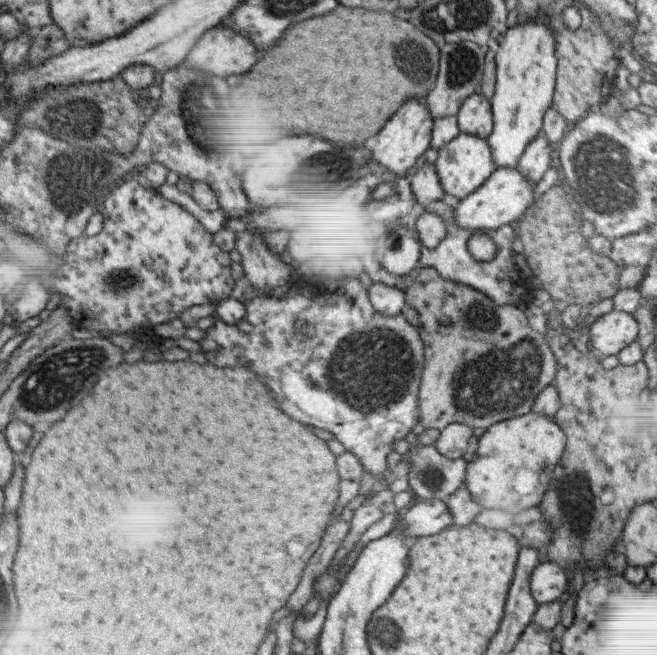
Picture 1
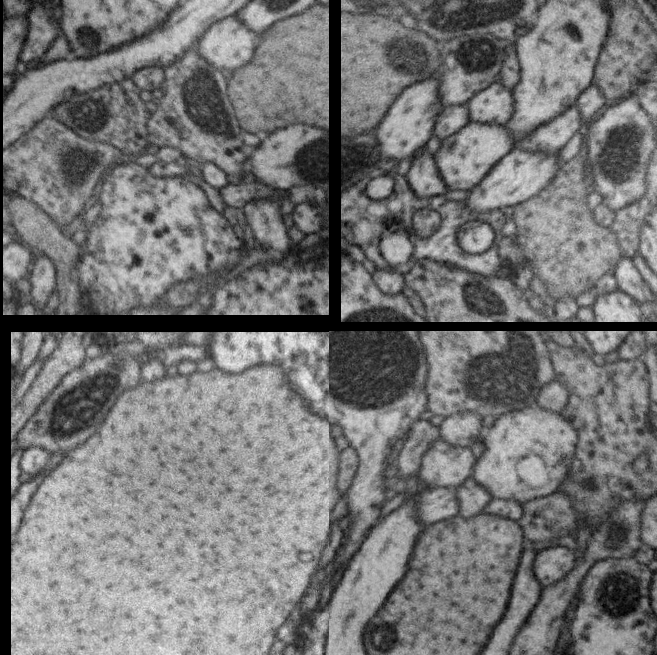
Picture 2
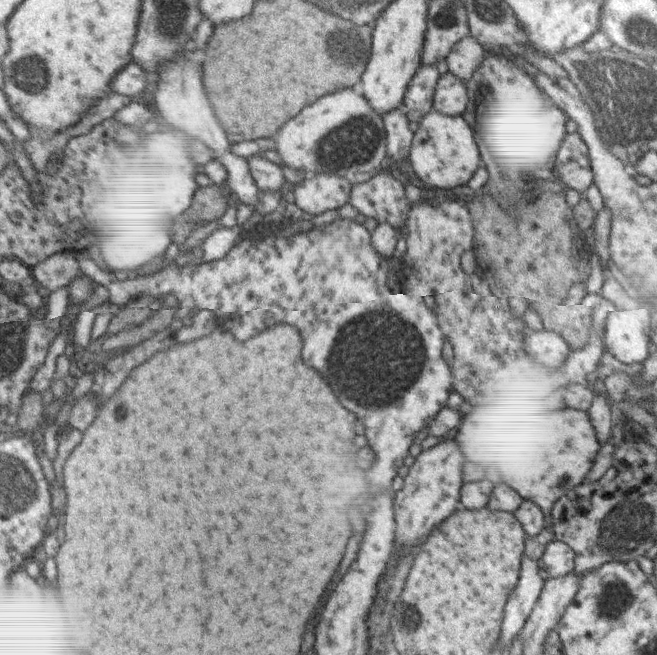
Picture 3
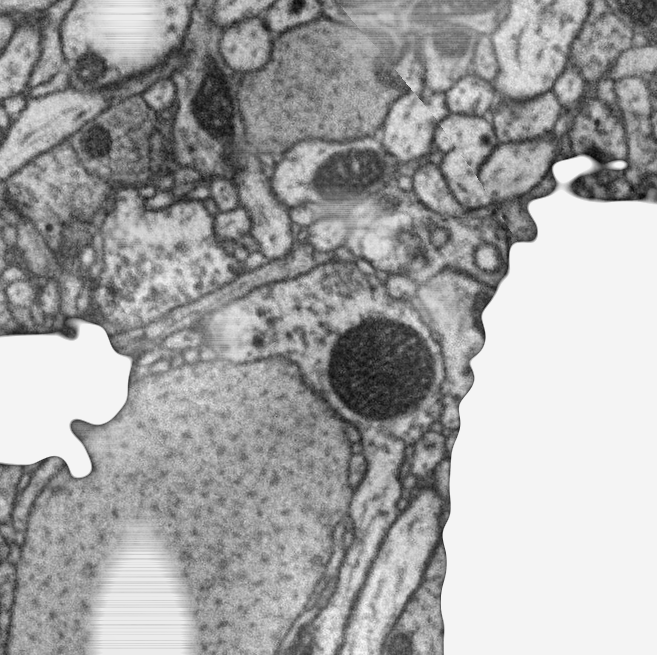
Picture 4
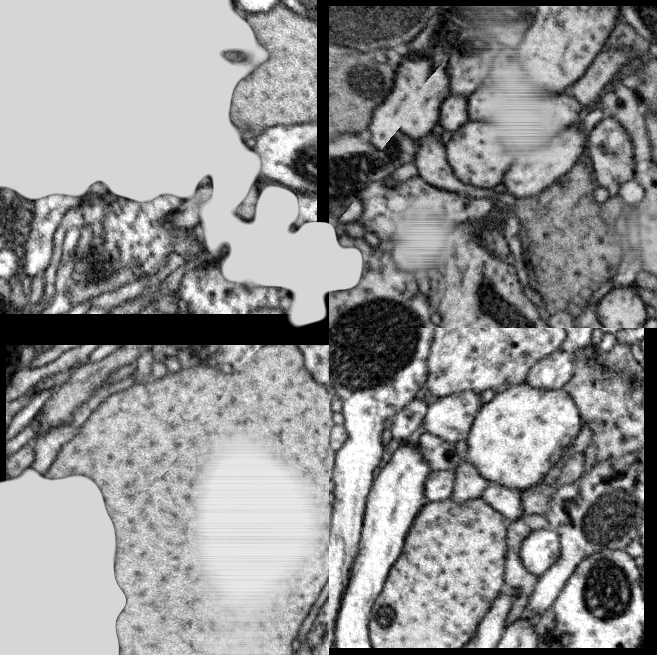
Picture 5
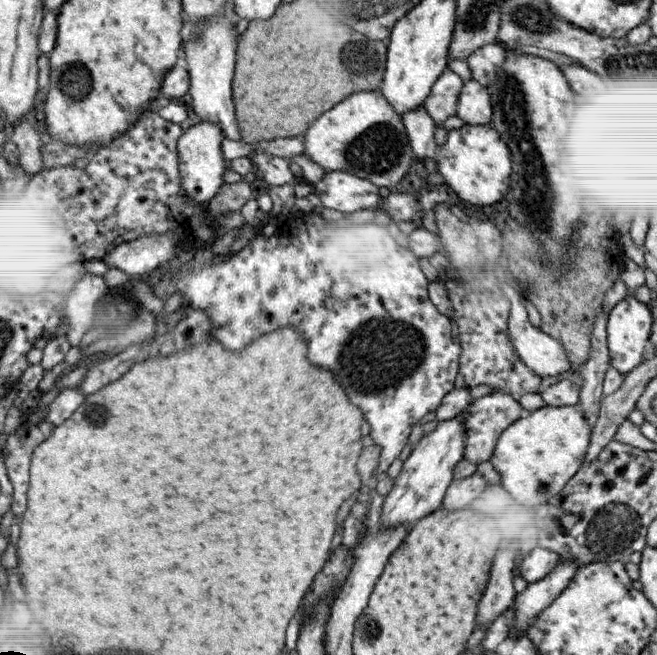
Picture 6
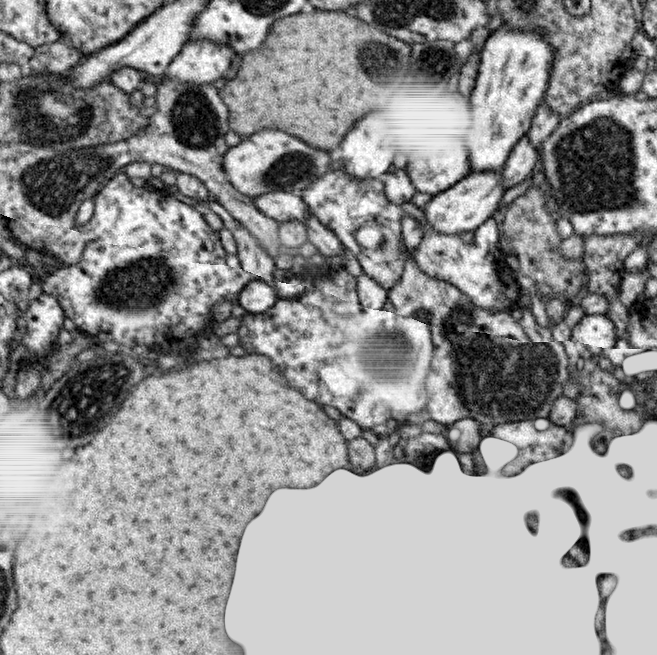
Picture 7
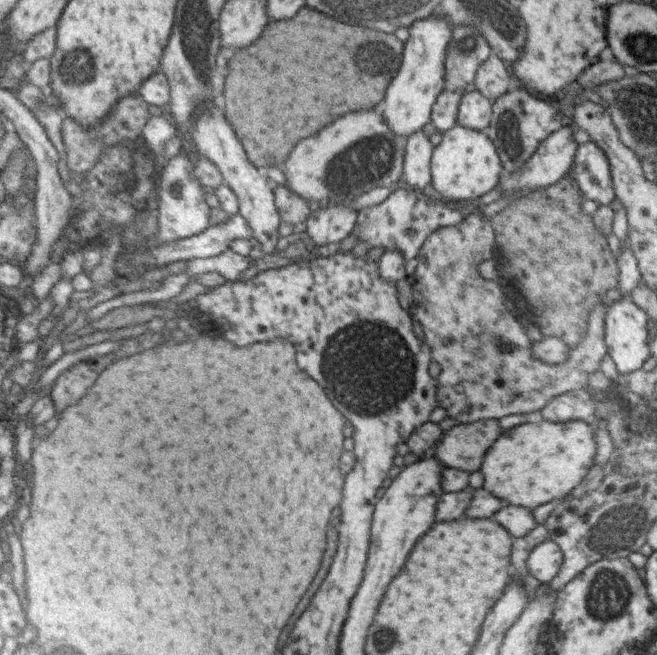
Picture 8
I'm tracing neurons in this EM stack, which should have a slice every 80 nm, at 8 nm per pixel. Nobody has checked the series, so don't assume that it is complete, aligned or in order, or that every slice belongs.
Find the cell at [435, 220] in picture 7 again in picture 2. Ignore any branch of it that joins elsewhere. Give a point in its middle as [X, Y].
[519, 176]

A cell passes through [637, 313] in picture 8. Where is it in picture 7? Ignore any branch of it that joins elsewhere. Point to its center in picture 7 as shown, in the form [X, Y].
[592, 337]

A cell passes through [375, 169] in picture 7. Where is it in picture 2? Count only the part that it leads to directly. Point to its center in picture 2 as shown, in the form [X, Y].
[409, 124]

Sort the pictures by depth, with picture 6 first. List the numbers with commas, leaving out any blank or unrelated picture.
6, 3, 8, 5, 4, 2, 1, 7

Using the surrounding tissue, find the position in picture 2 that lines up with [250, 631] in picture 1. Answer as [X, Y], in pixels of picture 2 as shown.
[254, 640]

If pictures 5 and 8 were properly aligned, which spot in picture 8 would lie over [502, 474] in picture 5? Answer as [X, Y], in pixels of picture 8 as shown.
[512, 496]

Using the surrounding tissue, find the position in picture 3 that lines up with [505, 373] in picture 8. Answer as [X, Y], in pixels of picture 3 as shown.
[511, 365]

